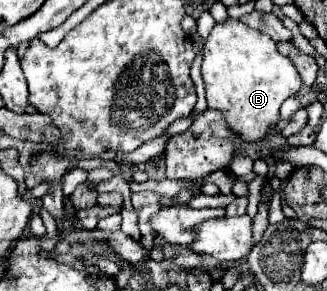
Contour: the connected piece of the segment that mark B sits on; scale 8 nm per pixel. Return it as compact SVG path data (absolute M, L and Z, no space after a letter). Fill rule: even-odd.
M226 18L226 22L216 22L216 26L212 28L210 36L206 38L204 44L204 60L202 60L202 78L206 84L206 100L208 100L208 108L214 110L224 110L226 112L226 122L230 124L232 130L236 130L242 140L246 142L254 142L266 136L266 128L274 122L278 122L278 110L282 106L282 102L288 96L298 94L302 80L298 76L298 70L294 68L292 60L288 56L282 56L274 44L274 40L270 40L270 36L266 36L264 32L256 32L252 28L248 28L246 24L242 24L236 18Z

